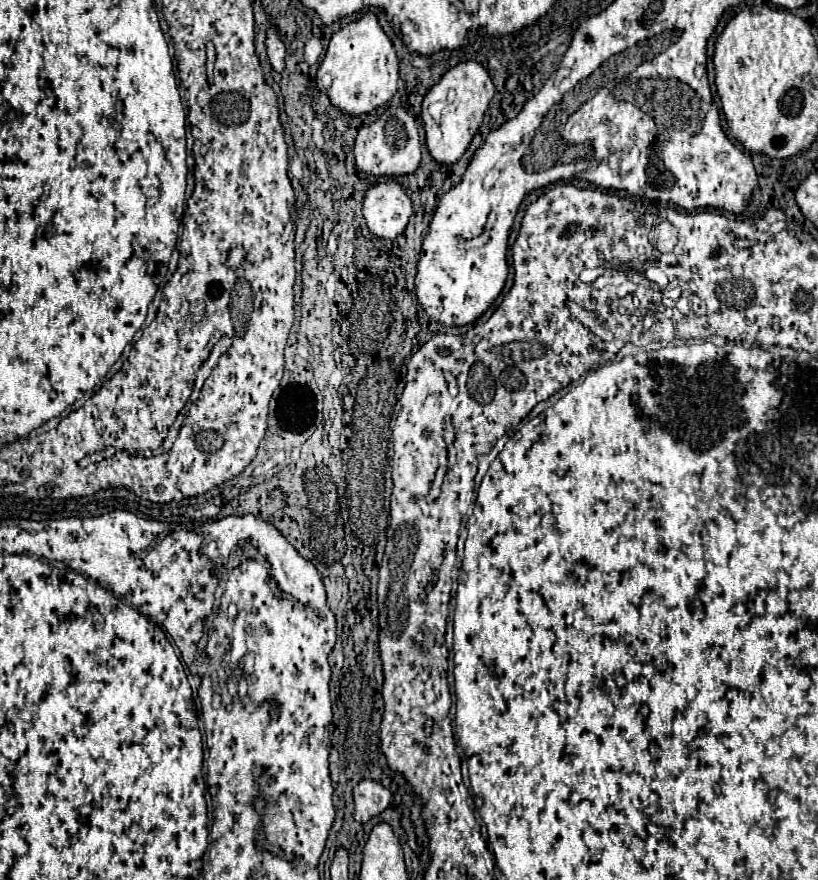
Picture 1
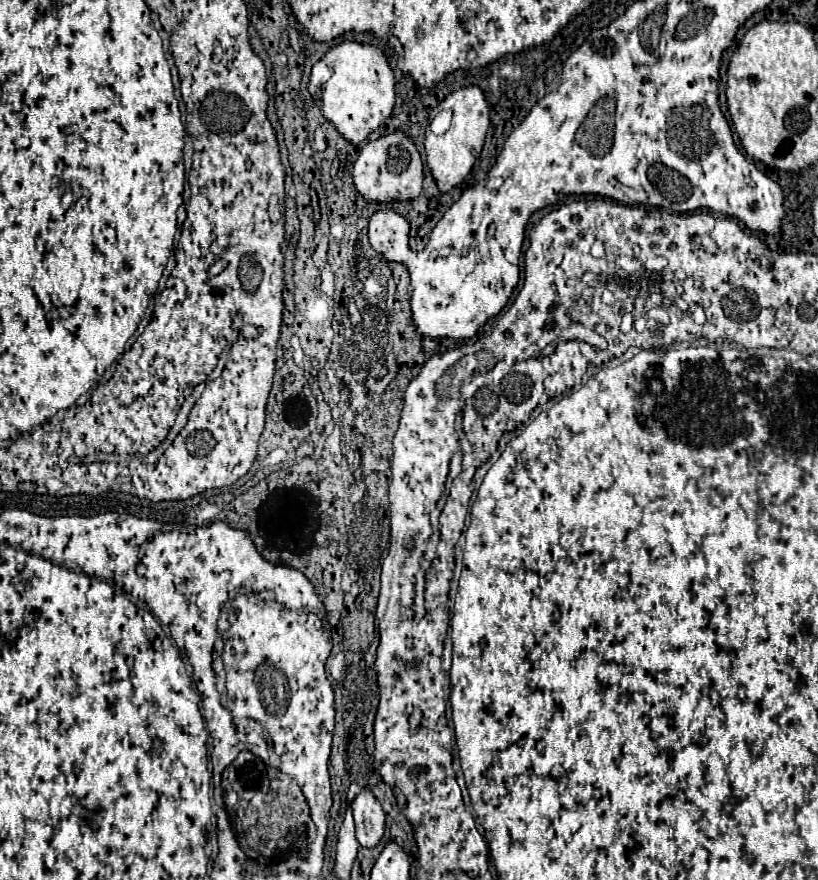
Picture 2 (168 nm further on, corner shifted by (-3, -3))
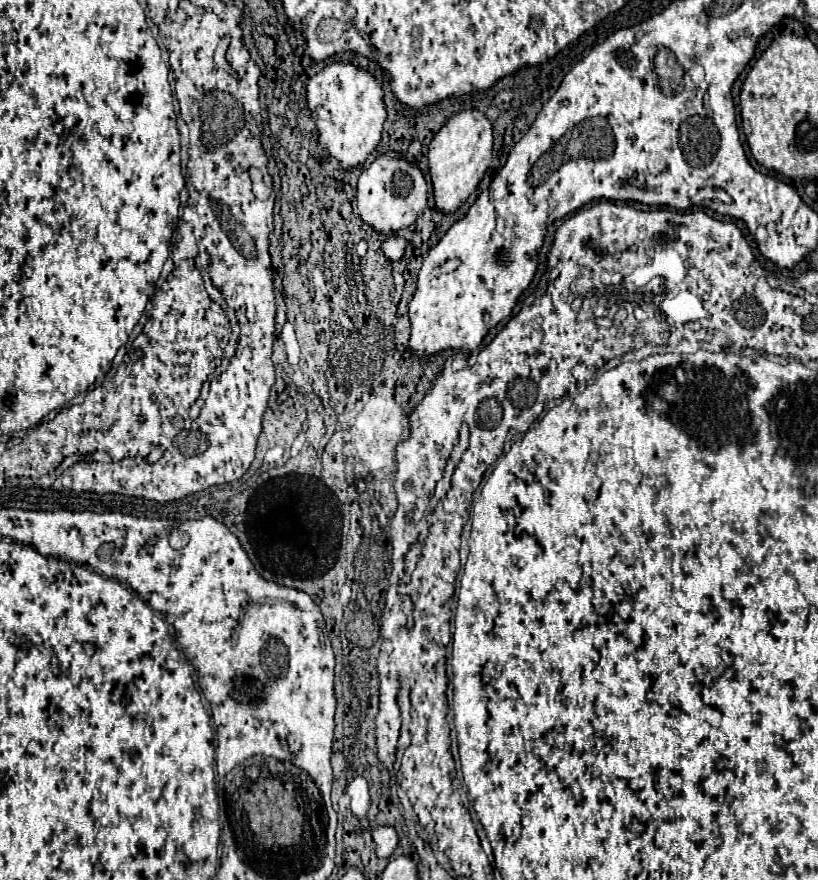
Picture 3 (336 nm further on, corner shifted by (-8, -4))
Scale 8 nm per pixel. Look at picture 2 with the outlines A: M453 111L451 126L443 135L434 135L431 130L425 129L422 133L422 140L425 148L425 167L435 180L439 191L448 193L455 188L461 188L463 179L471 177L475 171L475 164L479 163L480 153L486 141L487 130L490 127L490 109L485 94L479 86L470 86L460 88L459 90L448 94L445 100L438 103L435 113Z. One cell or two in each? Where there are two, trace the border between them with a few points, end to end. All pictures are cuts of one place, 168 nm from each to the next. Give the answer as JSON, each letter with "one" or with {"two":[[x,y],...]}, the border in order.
{"A":"one"}

